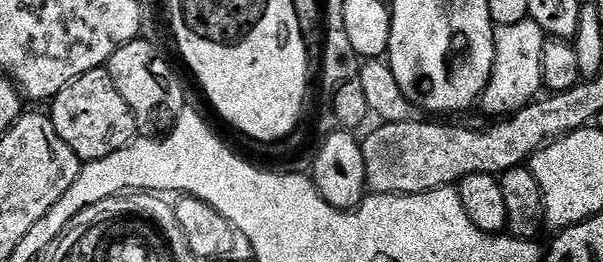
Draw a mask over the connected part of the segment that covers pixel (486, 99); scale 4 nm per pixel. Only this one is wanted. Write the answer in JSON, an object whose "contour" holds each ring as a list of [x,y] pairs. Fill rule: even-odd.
{"contour":[[[531,19],[514,23],[514,27],[495,26],[494,67],[490,83],[480,96],[479,108],[484,108],[492,119],[504,119],[519,109],[533,104],[541,96],[544,80],[542,79],[542,47],[546,34],[538,23]]]}

